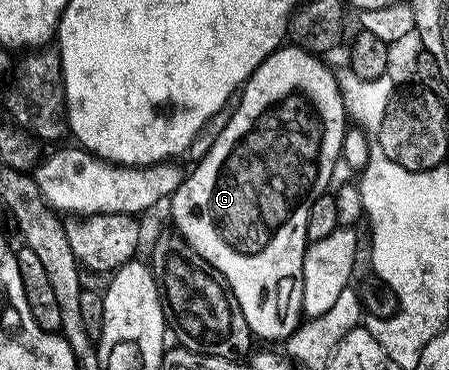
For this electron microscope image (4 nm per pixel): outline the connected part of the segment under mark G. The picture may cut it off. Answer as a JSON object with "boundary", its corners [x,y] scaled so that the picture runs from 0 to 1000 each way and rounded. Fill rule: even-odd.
{"boundary":[[[650,119],[628,122],[568,195],[559,203],[546,230],[532,246],[532,286],[523,295],[521,314],[506,332],[506,346],[497,349],[488,373],[479,378],[470,405],[461,411],[452,430],[437,438],[428,451],[430,462],[414,468],[405,478],[399,508],[385,522],[381,554],[385,554],[385,600],[394,630],[408,635],[416,659],[461,703],[501,751],[501,765],[510,773],[510,786],[519,792],[519,805],[532,811],[532,832],[555,878],[555,900],[581,914],[624,914],[637,919],[659,897],[675,865],[675,703],[684,657],[684,573],[693,573],[693,551],[710,541],[735,511],[733,489],[742,481],[742,468],[751,459],[751,435],[759,427],[759,403],[768,395],[768,330],[773,332],[773,300],[768,273],[759,257],[759,232],[751,224],[751,200],[733,192],[722,178],[717,159],[704,146],[690,146],[686,135],[673,135],[668,124]]]}

